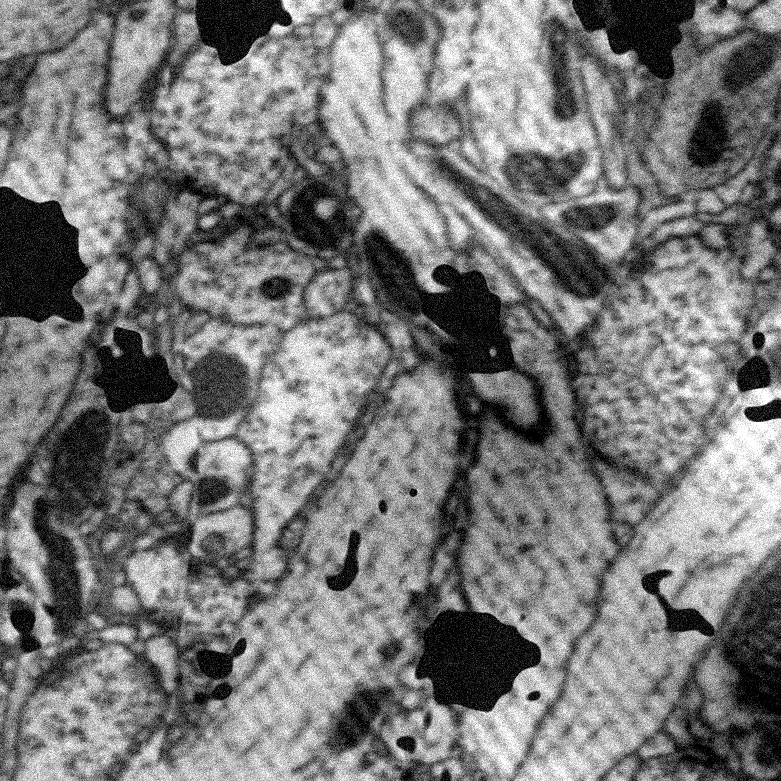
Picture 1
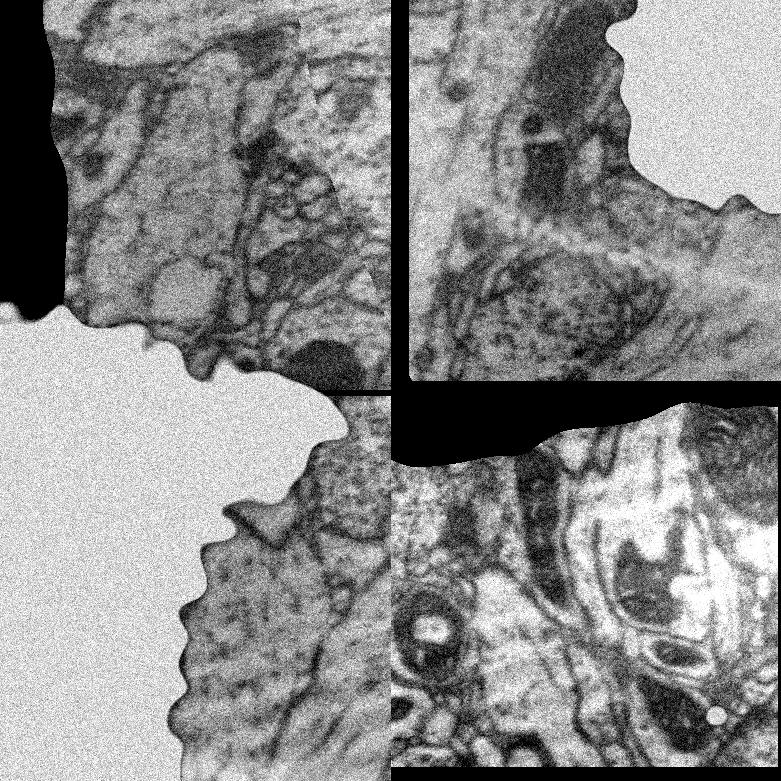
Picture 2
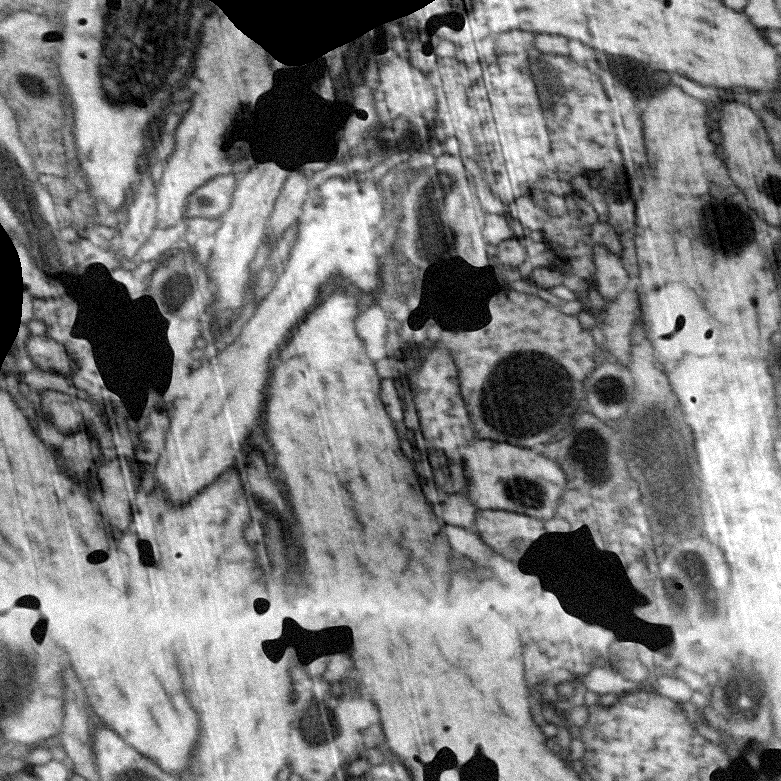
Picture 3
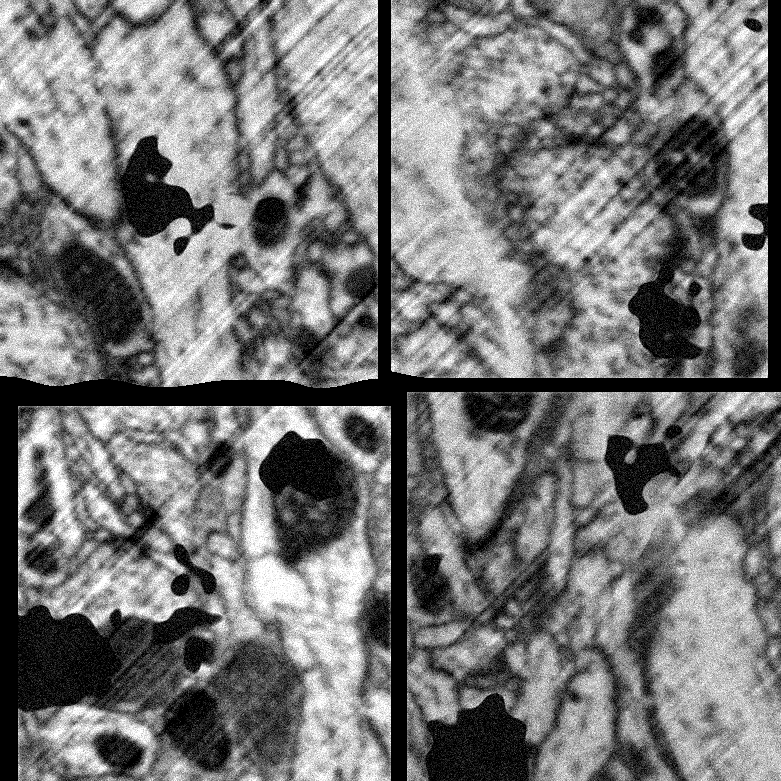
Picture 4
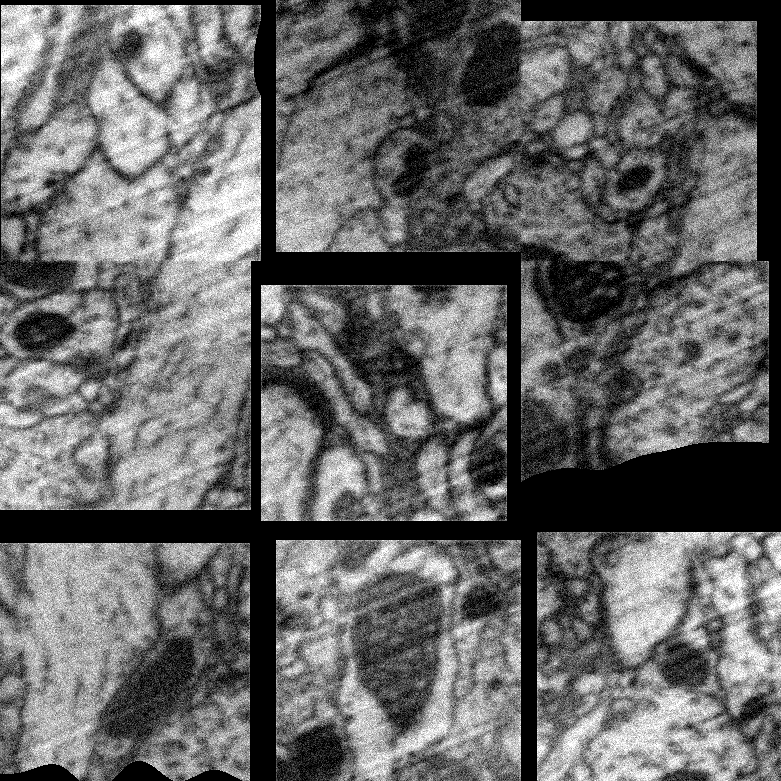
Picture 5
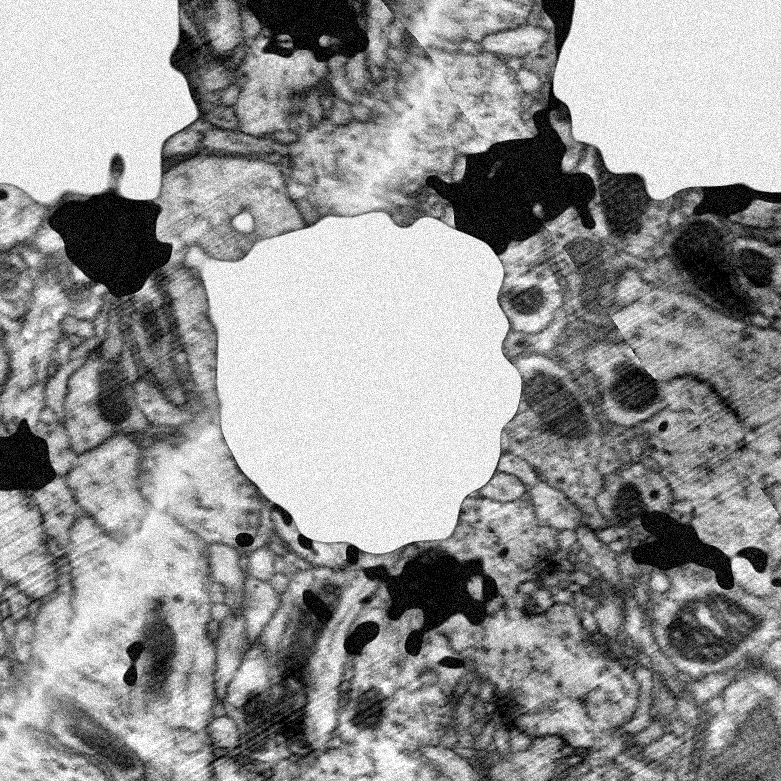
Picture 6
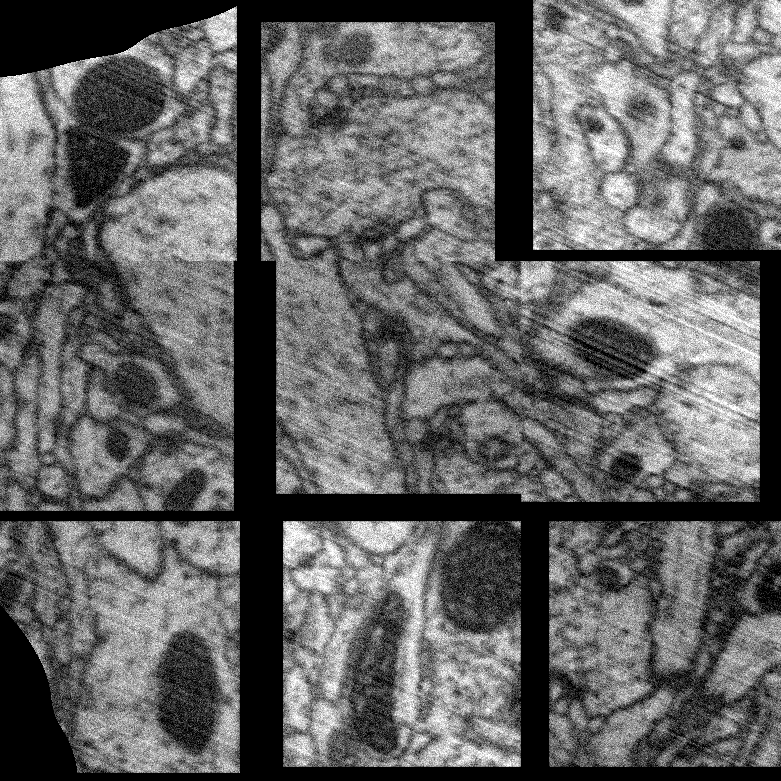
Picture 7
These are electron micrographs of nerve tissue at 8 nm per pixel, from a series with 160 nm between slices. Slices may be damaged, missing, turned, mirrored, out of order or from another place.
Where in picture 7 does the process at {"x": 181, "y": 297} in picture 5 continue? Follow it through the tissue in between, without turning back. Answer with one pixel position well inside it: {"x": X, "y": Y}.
{"x": 192, "y": 251}

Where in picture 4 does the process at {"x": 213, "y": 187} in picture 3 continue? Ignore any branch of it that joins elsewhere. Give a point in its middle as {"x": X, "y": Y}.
{"x": 590, "y": 478}

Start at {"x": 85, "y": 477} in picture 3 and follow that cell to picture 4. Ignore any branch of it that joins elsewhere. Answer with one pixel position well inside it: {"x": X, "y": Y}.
{"x": 438, "y": 695}

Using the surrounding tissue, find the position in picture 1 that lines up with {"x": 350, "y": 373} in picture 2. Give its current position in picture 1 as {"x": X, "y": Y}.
{"x": 260, "y": 364}

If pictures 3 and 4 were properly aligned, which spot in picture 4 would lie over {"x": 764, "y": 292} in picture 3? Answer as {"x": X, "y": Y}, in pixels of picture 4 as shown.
{"x": 377, "y": 561}

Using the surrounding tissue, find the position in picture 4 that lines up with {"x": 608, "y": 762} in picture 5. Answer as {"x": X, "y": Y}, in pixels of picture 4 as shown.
{"x": 431, "y": 355}

